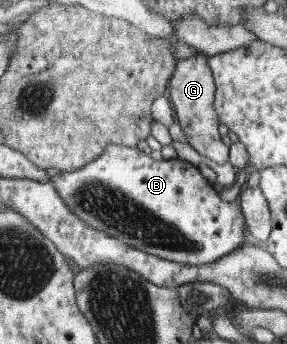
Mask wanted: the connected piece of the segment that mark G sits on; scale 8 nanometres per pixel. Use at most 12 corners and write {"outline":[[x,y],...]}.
{"outline":[[201,53],[179,61],[169,82],[175,122],[190,148],[227,164],[218,132],[217,86]]}

